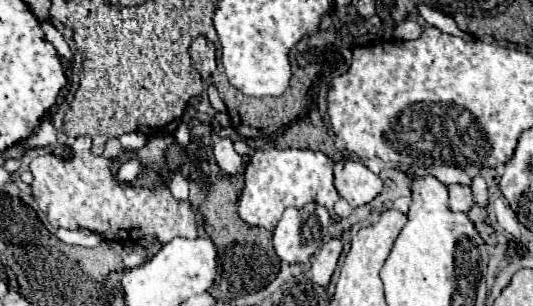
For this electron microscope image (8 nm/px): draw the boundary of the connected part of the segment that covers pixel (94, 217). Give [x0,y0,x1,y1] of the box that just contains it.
[31,137,197,243]

